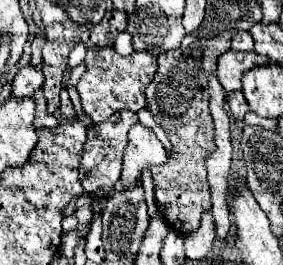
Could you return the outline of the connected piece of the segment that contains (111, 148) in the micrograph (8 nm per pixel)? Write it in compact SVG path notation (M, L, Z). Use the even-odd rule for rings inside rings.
M120 110L116 114L112 114L106 122L102 124L94 124L88 130L88 140L84 144L84 154L82 154L82 166L80 166L80 180L84 186L84 192L94 194L94 192L102 192L104 196L108 196L110 192L114 192L114 184L120 180L120 170L122 170L122 152L126 148L126 134L130 130L132 124L138 122L136 112L132 110Z

